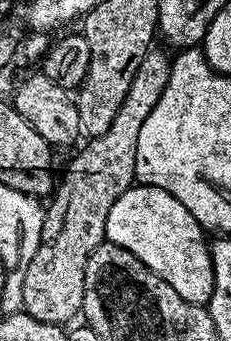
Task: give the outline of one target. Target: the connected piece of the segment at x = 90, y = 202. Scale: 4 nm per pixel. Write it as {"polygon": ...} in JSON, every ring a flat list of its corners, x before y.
{"polygon":[[150,48,143,56,143,64,139,64,139,72,135,72,135,80,131,80,131,88,127,88,127,96,123,96,123,104,119,104,111,128,98,138,86,141,86,146,70,160,69,171,62,178,60,175,51,195,53,203,44,207,39,248,35,248,31,264,27,264,21,301,24,313,35,316,35,320,66,324,72,323,72,318,82,313,87,260,91,252,106,241,105,229,111,204,134,185,139,132,143,120,151,116,151,108,155,108,167,86,171,58,157,49]]}

